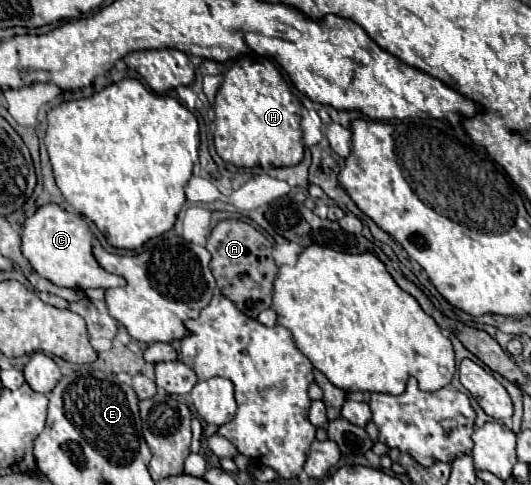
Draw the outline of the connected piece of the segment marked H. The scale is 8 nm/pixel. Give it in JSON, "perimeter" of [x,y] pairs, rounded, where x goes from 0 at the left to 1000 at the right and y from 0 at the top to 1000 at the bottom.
{"perimeter":[[[454,120],[424,153],[403,208],[409,318],[443,342],[556,342],[574,301],[567,272],[567,210],[552,210],[548,181],[507,120]]]}

